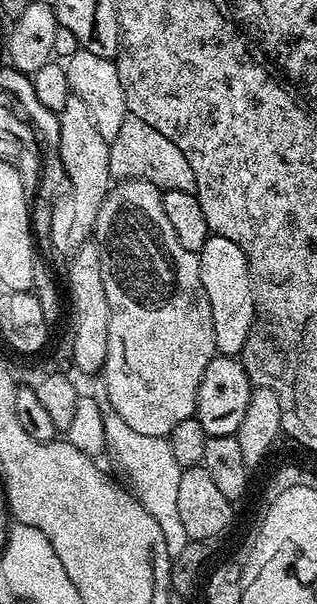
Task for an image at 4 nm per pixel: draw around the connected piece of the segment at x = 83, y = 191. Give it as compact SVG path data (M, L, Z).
M72 95L66 106L58 113L60 118L60 157L66 174L70 174L70 190L66 202L57 204L50 218L50 239L53 249L61 252L64 258L71 257L93 235L98 218L98 210L114 177L110 174L109 140L98 134L94 118L90 118L90 109L82 98Z

